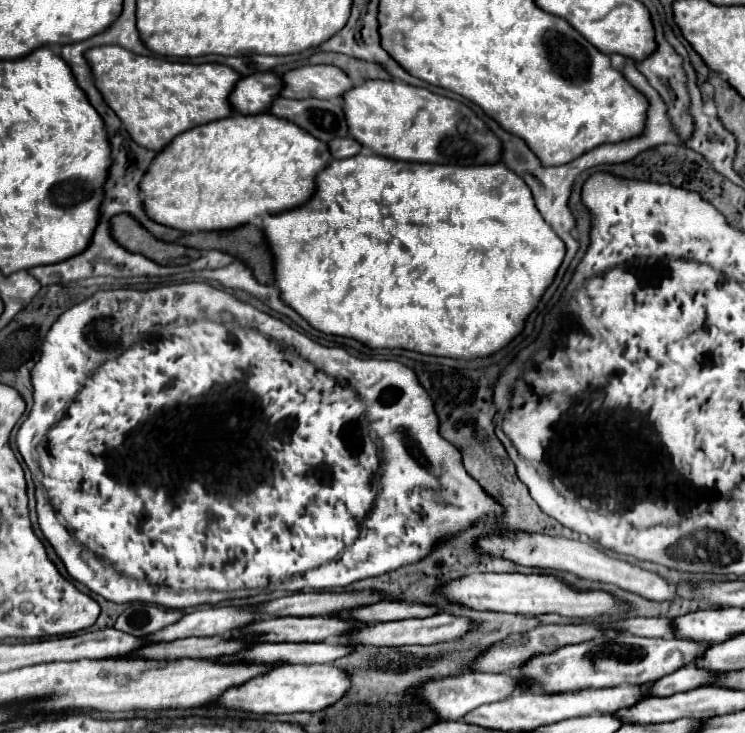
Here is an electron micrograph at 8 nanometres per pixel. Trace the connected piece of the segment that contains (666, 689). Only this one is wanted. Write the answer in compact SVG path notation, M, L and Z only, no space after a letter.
M684 666L682 670L676 670L674 674L660 678L658 682L652 682L650 696L672 696L676 692L694 690L694 688L706 686L714 676L716 676L714 672L698 670L696 666Z

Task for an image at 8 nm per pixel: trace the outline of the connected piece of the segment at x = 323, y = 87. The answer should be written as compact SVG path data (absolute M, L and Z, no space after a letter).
M300 66L282 74L286 88L282 88L284 98L338 98L352 82L336 66Z

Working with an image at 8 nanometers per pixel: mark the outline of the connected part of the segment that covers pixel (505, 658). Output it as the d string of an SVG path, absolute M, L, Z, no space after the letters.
M578 624L578 626L536 626L534 630L528 630L524 634L510 634L506 640L492 644L484 650L484 654L478 654L474 662L470 662L470 672L510 672L518 670L522 662L526 662L534 654L548 654L552 650L558 650L566 644L578 644L592 640L596 634L606 634L606 630L598 630L592 624Z

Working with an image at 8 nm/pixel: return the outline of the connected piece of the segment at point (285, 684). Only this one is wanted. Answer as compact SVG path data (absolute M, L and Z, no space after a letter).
M298 664L298 666L278 666L270 674L258 674L250 682L232 686L224 690L216 700L222 708L244 710L252 714L290 714L290 712L316 712L340 700L350 688L350 680L342 670L332 664Z

